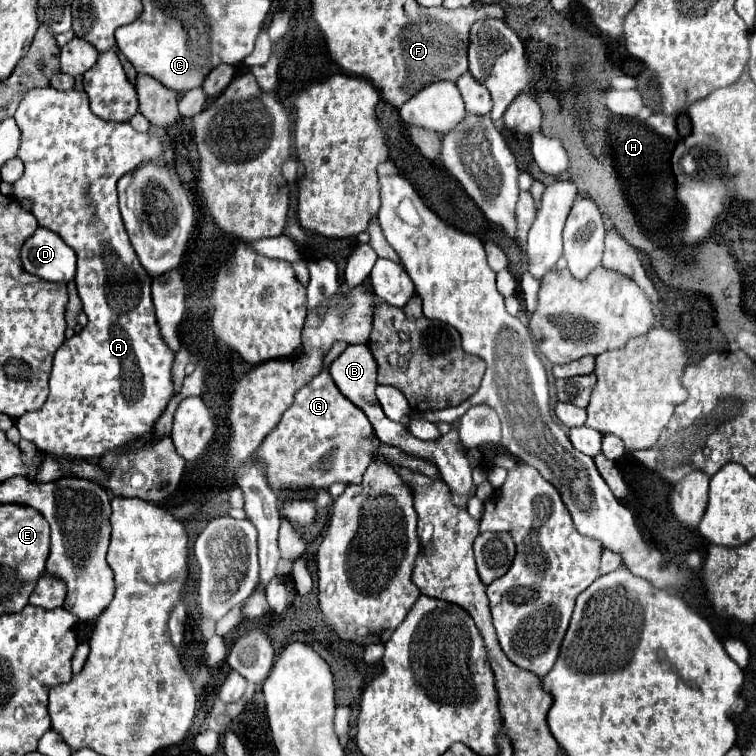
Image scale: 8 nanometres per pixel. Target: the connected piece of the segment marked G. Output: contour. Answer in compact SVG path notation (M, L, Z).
M324 367L308 385L296 391L294 405L286 409L278 427L262 441L256 455L268 467L268 481L274 493L284 489L328 489L332 483L360 483L380 441L370 421L352 405L332 381Z

